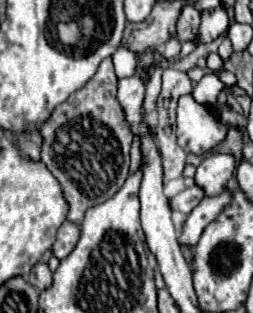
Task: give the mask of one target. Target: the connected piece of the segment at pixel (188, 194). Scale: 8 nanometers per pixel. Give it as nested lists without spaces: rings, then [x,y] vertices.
[[[188,187],[184,189],[182,193],[178,193],[176,197],[172,197],[168,203],[170,203],[170,209],[172,211],[180,211],[184,215],[188,215],[192,211],[192,207],[196,207],[196,203],[200,203],[204,195],[200,195],[200,187]]]

